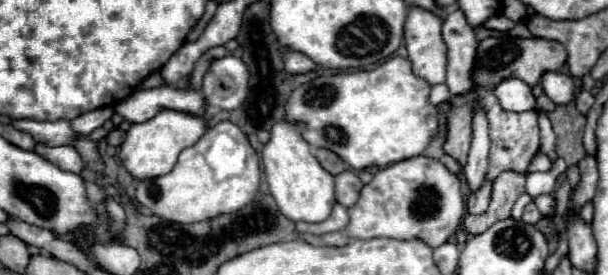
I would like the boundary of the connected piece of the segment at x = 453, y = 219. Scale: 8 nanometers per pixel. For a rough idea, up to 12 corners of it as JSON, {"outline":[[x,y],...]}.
{"outline":[[437,159],[381,169],[345,235],[443,245],[465,215]]}

